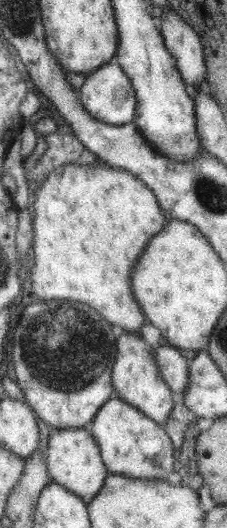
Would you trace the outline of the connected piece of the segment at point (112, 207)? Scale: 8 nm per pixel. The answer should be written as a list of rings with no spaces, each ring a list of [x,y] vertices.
[[[97,161],[93,164],[66,164],[57,167],[50,171],[43,179],[37,189],[31,190],[31,227],[33,231],[32,255],[34,255],[34,264],[30,271],[29,281],[31,285],[31,293],[34,299],[49,300],[49,299],[69,299],[86,303],[92,309],[95,309],[108,323],[120,326],[124,332],[134,332],[140,335],[140,326],[145,319],[138,302],[135,301],[129,288],[129,273],[134,265],[135,259],[140,255],[142,248],[146,242],[153,237],[158,230],[162,229],[163,223],[168,217],[163,209],[157,204],[156,198],[149,187],[146,187],[135,175],[129,171],[108,166],[102,161]]]

